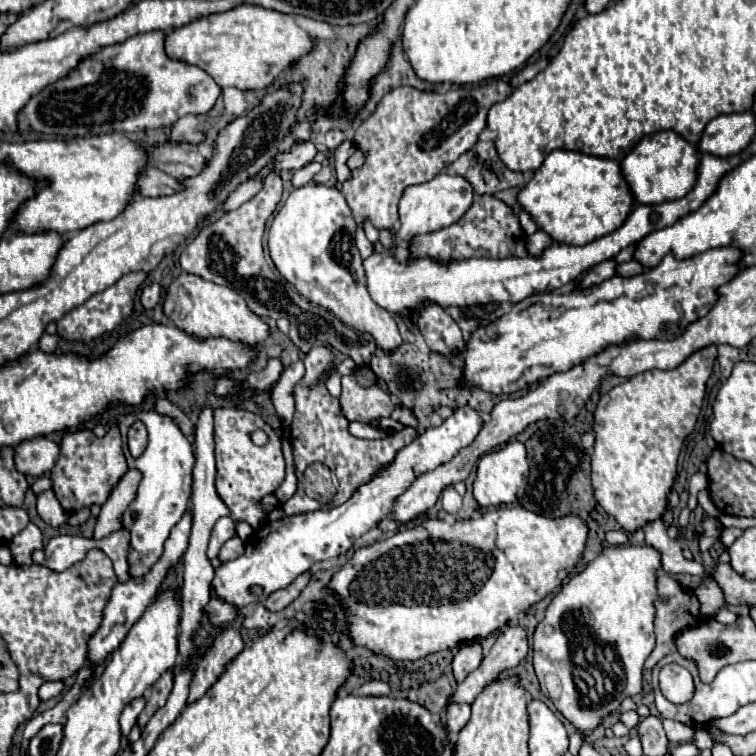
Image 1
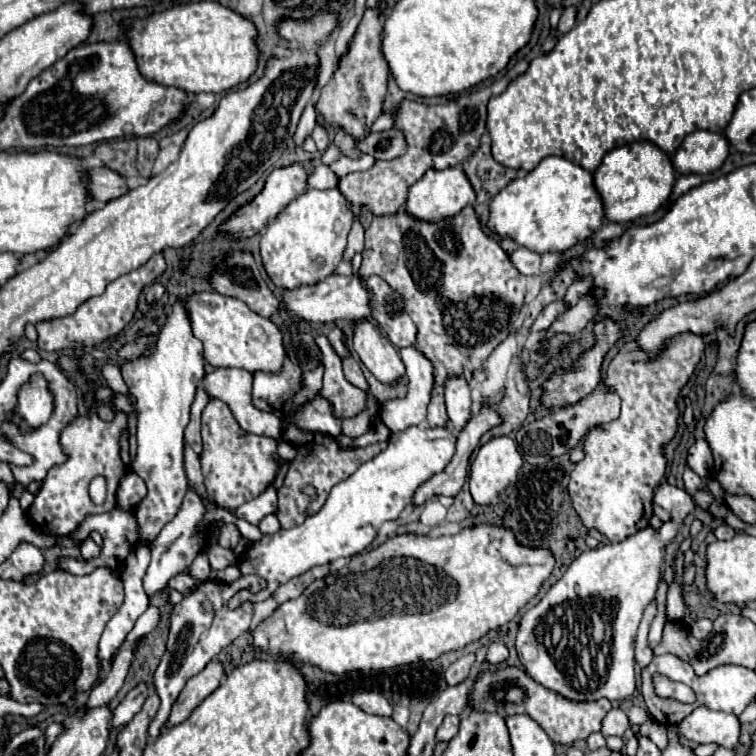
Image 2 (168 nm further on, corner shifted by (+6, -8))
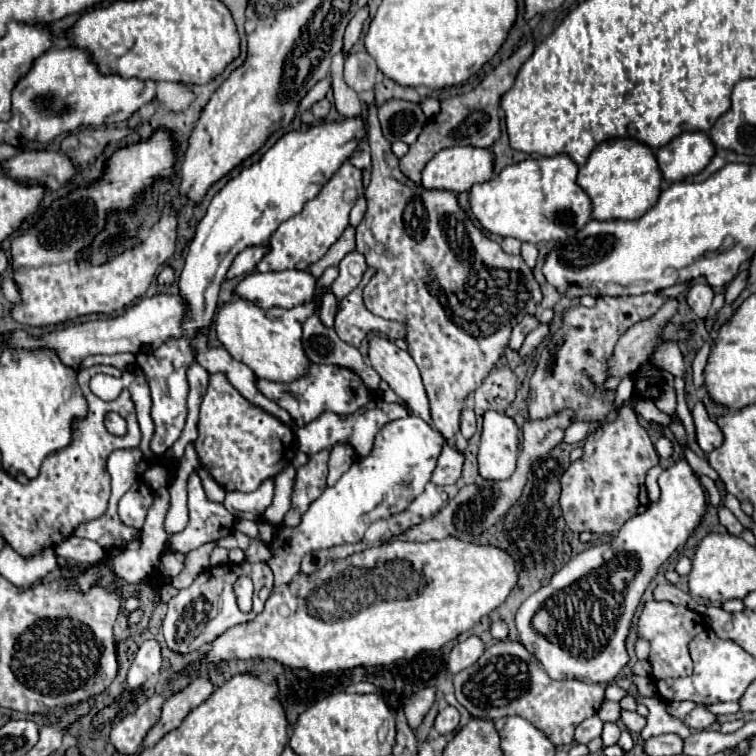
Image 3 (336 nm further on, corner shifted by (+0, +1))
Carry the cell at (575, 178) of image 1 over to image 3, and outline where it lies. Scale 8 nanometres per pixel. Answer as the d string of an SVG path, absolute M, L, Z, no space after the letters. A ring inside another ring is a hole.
M569 155L525 159L505 167L495 179L469 189L469 207L475 219L493 235L515 237L527 243L563 241L591 221L591 199L577 185L579 167Z

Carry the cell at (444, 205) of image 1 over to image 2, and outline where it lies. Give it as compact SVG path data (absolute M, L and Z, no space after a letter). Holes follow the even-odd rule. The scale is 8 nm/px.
M447 168L441 172L437 172L437 170L425 172L425 176L409 188L407 202L403 208L411 218L415 218L419 222L435 224L435 222L443 222L447 218L455 218L467 204L473 204L473 202L475 202L475 192L473 192L465 172L457 170L457 168Z

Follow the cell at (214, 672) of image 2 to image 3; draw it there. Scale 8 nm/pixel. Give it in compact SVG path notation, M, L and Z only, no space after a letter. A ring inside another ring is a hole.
M197 677L183 691L175 693L173 697L169 697L163 703L163 713L161 713L159 723L145 735L141 747L153 747L163 735L167 735L169 731L177 729L183 723L183 719L195 707L199 707L211 693L213 693L213 685L207 679Z

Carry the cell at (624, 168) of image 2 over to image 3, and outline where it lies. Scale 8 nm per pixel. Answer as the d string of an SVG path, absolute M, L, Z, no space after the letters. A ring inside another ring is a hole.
M607 139L589 155L587 163L579 167L577 185L591 199L591 217L599 221L611 219L639 219L655 205L655 195L661 191L659 165L649 147L635 143L635 139Z

